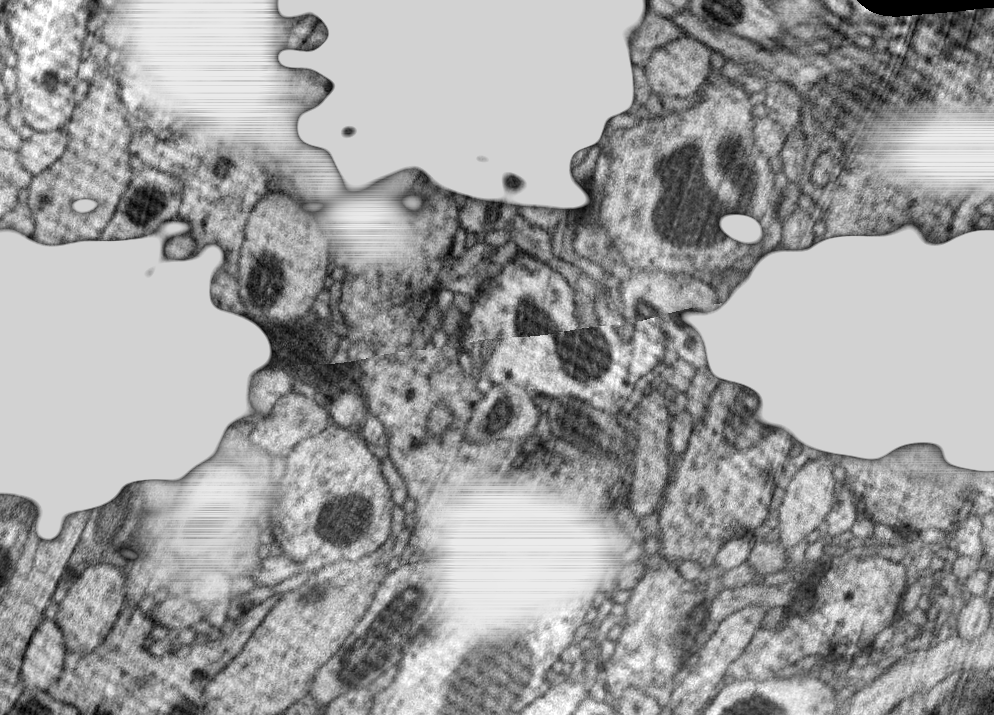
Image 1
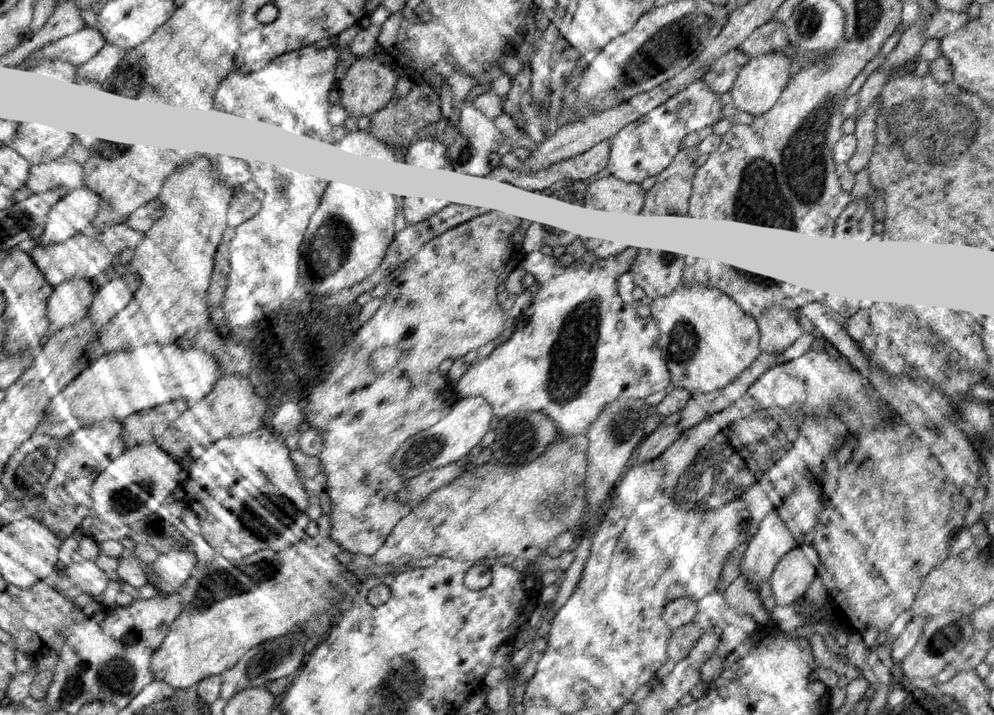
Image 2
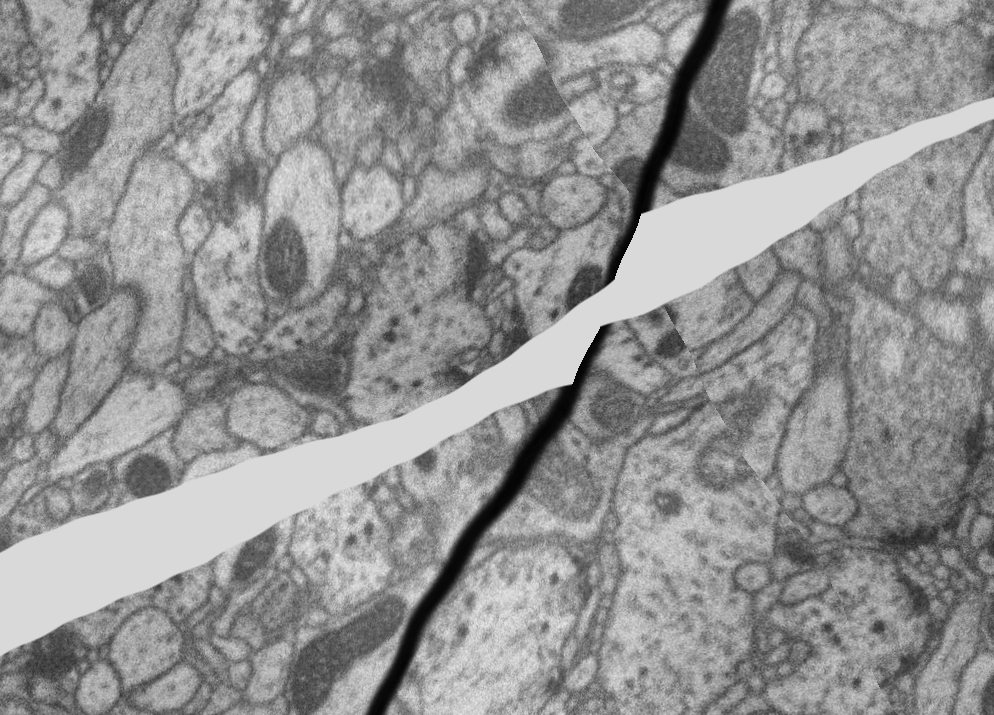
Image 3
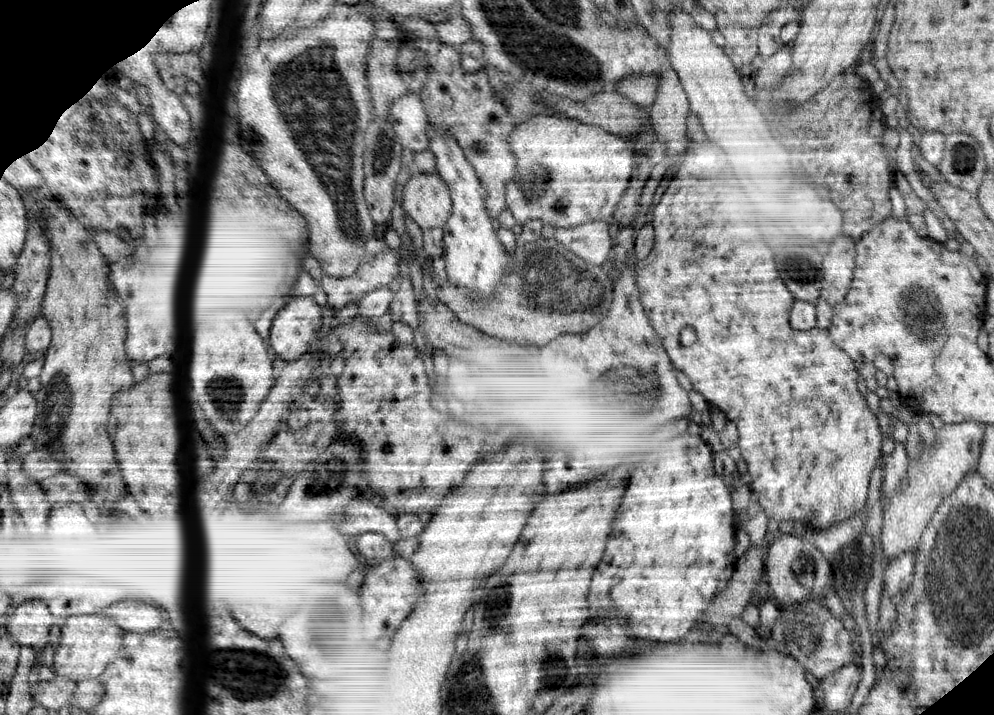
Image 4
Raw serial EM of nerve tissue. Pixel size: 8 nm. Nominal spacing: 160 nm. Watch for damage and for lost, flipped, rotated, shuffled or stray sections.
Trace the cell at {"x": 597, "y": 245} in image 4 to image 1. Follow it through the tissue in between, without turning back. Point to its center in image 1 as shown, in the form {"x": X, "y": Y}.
{"x": 561, "y": 339}

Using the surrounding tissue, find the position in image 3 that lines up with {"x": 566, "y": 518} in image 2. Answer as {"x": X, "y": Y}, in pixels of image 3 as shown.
{"x": 586, "y": 500}

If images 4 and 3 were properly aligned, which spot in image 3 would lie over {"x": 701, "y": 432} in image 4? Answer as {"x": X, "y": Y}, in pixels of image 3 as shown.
{"x": 590, "y": 565}

